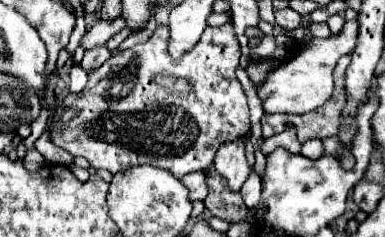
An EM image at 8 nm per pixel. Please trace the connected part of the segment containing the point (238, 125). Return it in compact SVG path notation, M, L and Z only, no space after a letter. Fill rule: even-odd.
M223 24L219 28L207 28L201 40L195 44L195 48L185 56L181 56L179 60L173 60L169 56L167 44L169 44L169 30L167 26L159 26L145 44L113 54L111 60L107 60L103 66L93 70L89 74L87 88L79 94L69 94L63 100L63 104L55 110L49 128L53 144L67 150L71 156L87 158L93 168L105 168L111 174L119 170L127 170L137 164L151 164L155 168L169 170L173 176L181 178L193 170L207 168L213 162L213 156L223 142L245 136L249 132L249 106L245 92L235 76L235 68L239 66L239 58L241 58L241 46L233 26ZM157 74L187 78L191 82L191 92L175 94L159 86L155 82Z

